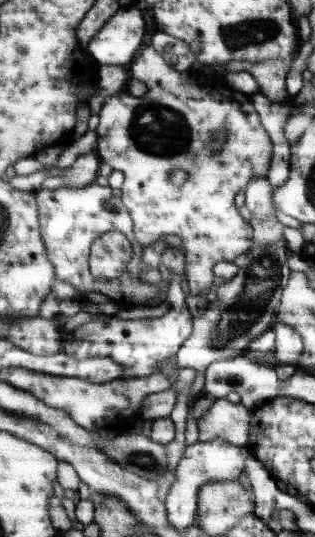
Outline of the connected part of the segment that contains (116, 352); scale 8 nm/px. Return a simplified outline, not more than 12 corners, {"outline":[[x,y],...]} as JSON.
{"outline":[[170,278],[169,311],[96,318],[65,338],[74,359],[109,357],[141,378],[191,336],[184,284]]}

